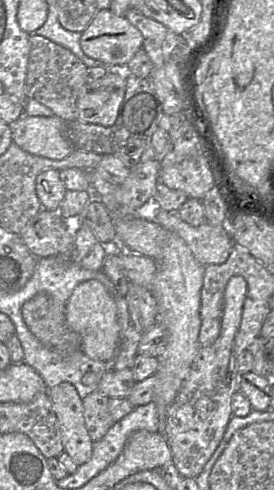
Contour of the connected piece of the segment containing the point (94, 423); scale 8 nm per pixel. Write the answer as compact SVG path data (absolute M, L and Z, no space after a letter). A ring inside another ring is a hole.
M98 391L82 399L85 426L93 442L101 440L114 424L108 409L109 399Z

